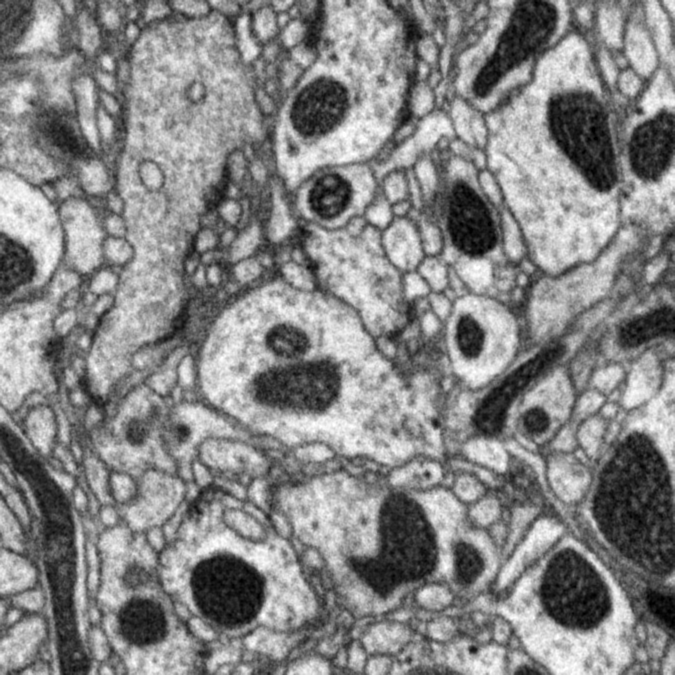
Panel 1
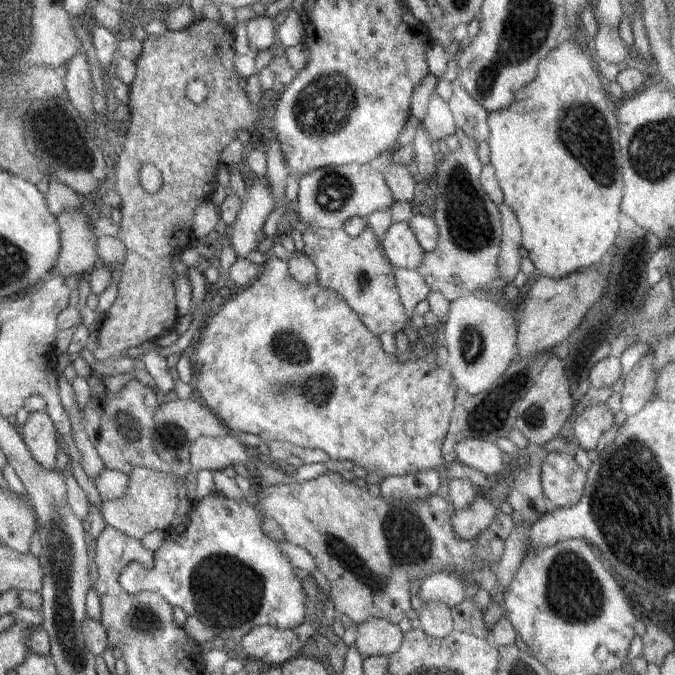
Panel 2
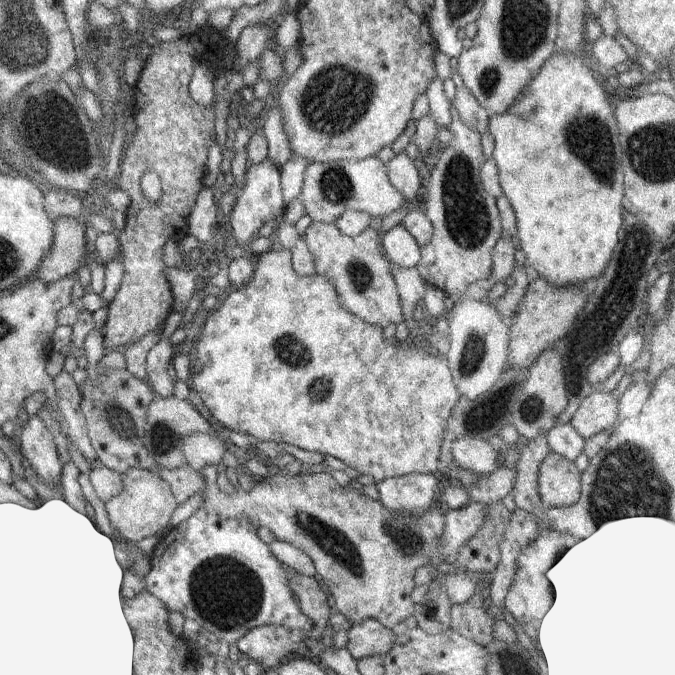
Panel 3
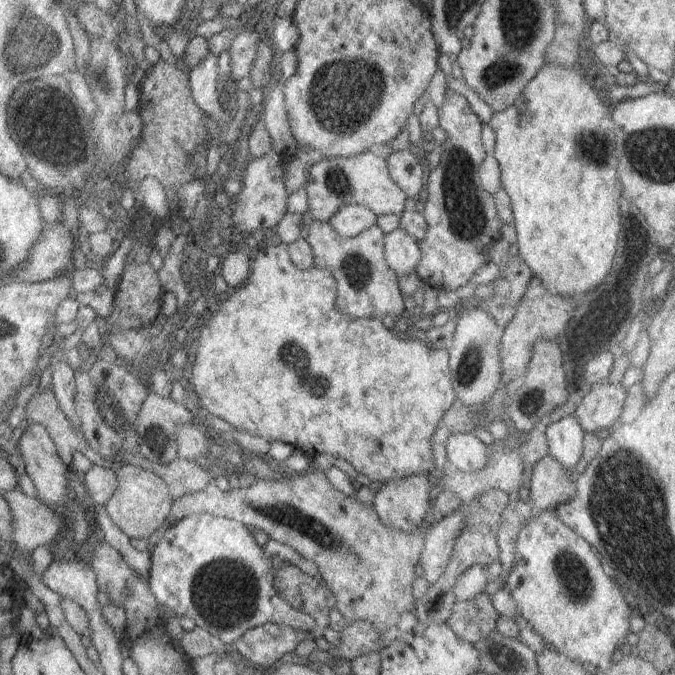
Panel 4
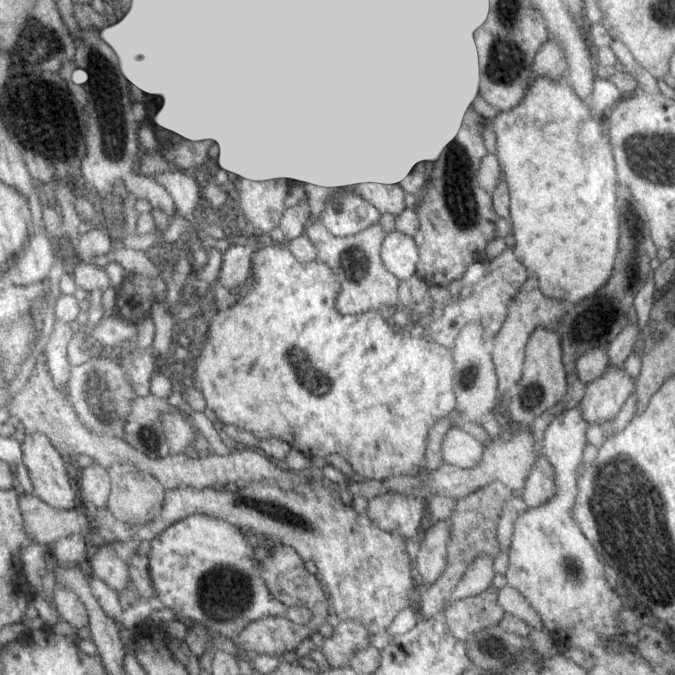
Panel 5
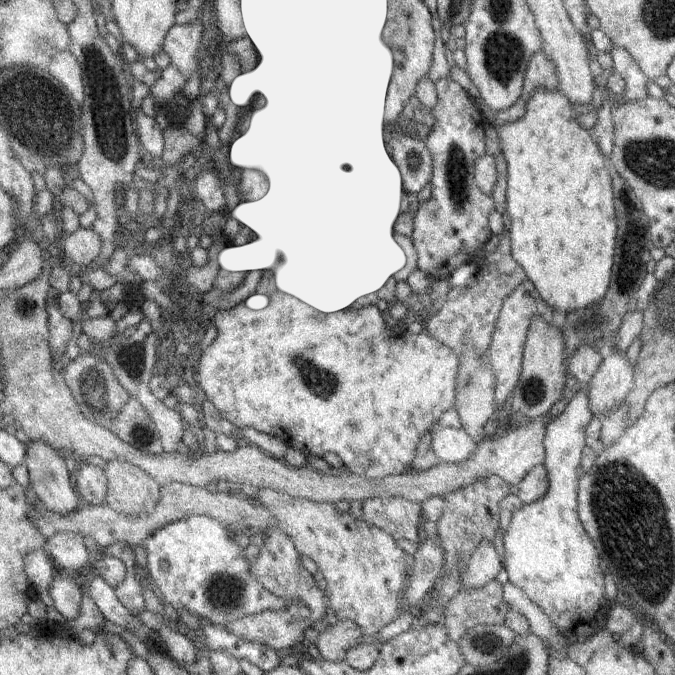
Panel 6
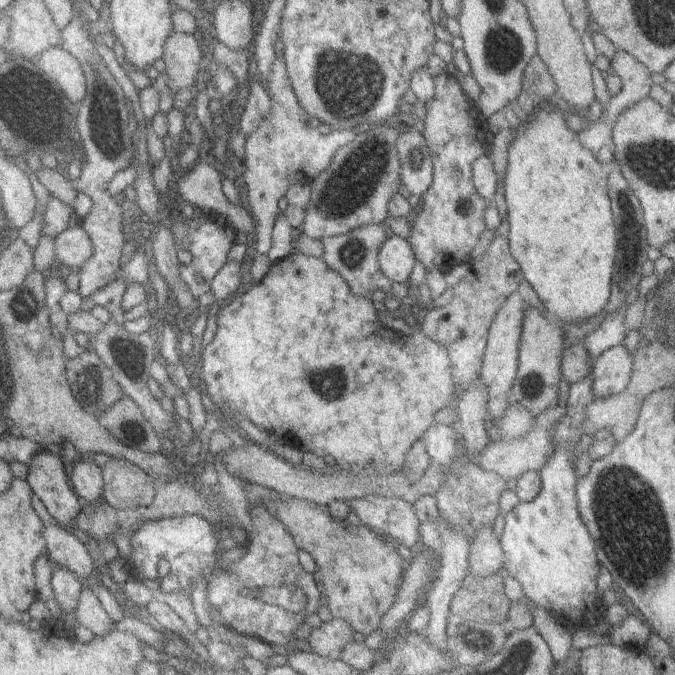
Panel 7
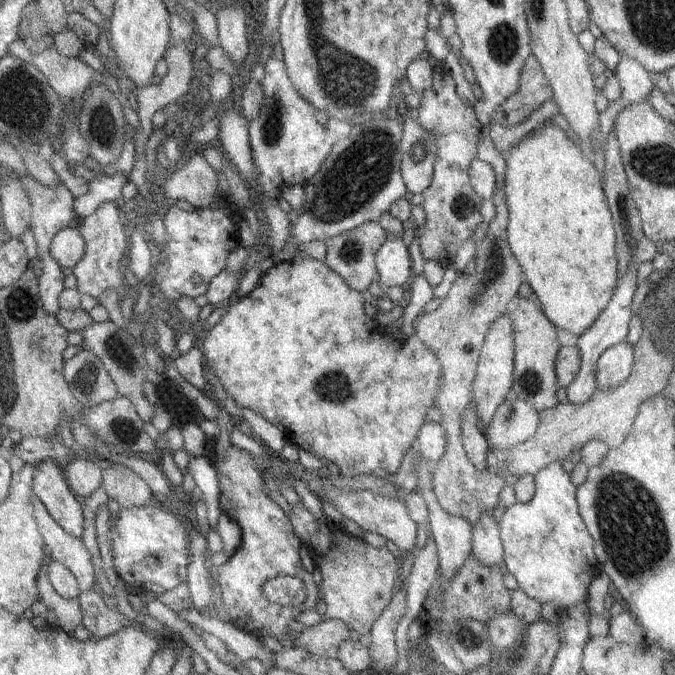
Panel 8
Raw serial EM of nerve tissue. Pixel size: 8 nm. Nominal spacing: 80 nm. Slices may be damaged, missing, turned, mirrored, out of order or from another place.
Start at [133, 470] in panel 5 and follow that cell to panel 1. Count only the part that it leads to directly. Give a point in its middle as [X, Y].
[159, 496]

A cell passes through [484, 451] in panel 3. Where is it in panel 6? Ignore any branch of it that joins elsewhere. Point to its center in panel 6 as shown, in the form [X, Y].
[452, 445]

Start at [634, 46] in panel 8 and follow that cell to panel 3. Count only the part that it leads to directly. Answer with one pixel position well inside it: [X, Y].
[652, 13]

